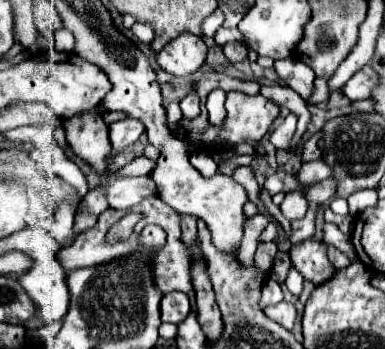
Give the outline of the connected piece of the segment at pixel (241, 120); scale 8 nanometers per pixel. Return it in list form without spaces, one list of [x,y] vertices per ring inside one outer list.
[[[230,92],[226,96],[226,118],[224,118],[224,124],[222,126],[212,126],[206,128],[202,132],[202,142],[206,146],[236,146],[240,142],[246,142],[246,140],[252,140],[252,142],[260,142],[268,132],[270,132],[270,126],[272,122],[278,118],[280,110],[274,102],[262,98],[260,94],[256,96],[246,96],[246,94],[240,94],[240,92]]]

